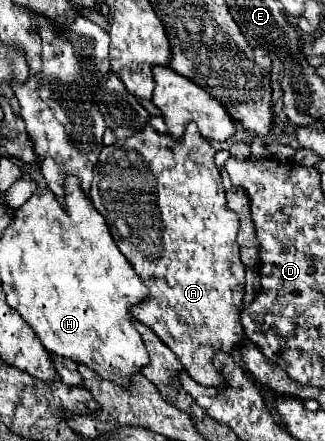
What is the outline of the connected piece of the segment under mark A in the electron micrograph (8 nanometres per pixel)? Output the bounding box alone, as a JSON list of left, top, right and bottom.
[89,122,245,386]

